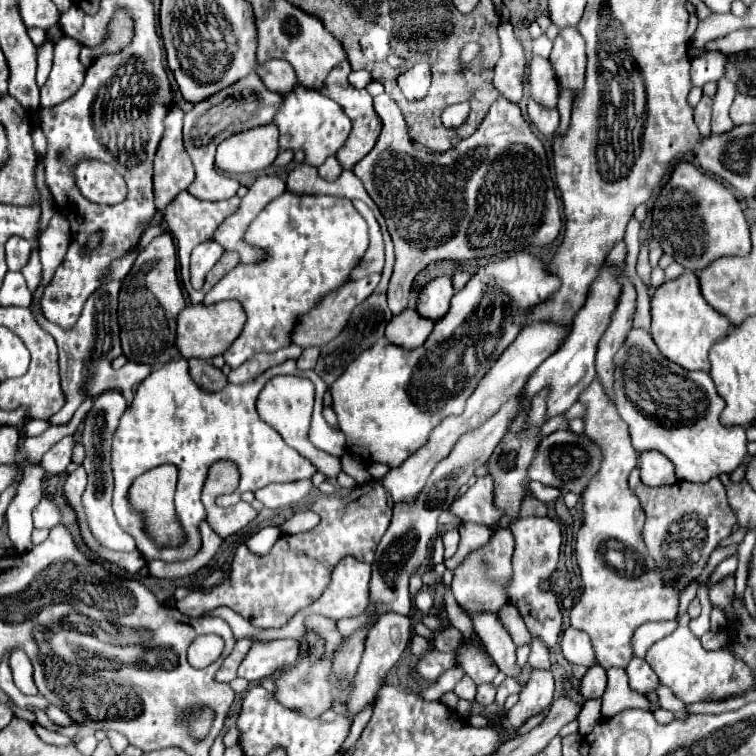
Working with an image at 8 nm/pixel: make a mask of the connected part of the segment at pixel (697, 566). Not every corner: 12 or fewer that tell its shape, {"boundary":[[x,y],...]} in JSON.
{"boundary":[[628,485],[644,545],[682,593],[736,525],[726,489]]}

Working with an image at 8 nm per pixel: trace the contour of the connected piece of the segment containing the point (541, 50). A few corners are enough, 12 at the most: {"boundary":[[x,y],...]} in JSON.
{"boundary":[[546,35],[538,37],[532,53],[548,57],[552,41]]}

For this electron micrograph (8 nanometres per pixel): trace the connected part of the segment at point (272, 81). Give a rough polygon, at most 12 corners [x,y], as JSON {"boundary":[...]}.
{"boundary":[[282,59],[258,63],[256,75],[270,91],[286,93],[296,83]]}

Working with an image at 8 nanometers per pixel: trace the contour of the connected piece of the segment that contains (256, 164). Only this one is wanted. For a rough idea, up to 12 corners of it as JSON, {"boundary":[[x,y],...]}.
{"boundary":[[276,125],[222,141],[216,167],[226,173],[266,169],[278,155]]}

